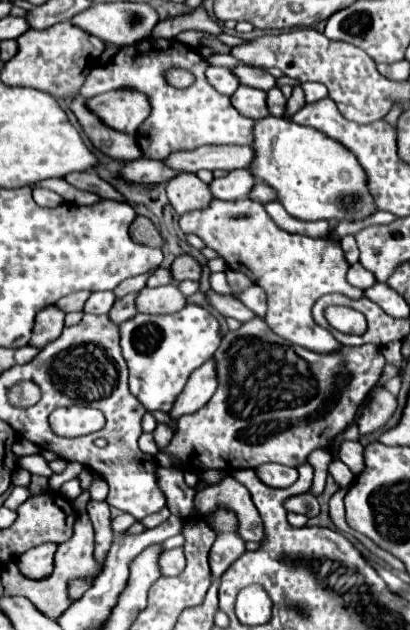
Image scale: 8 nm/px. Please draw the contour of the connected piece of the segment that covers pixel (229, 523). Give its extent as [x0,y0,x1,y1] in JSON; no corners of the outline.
[209,510,245,578]

